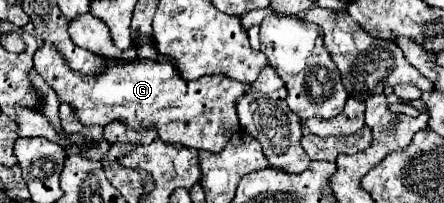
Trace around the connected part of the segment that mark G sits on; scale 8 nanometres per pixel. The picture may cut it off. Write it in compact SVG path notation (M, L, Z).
M44 43L36 51L34 69L56 91L60 103L68 103L74 109L76 119L84 125L106 127L112 121L124 121L132 127L156 125L162 141L204 151L220 151L240 129L236 101L250 93L248 83L236 83L234 79L222 75L186 81L178 75L172 63L146 59L138 59L136 63L126 65L108 63L104 73L82 77L72 73L62 55L50 43Z

